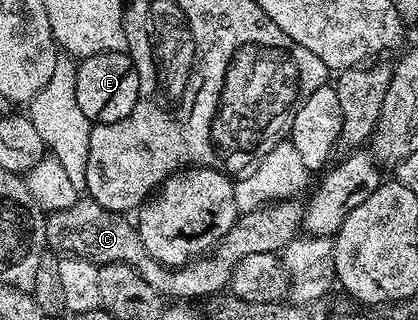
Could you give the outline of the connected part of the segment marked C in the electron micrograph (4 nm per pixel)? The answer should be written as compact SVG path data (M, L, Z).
M80 199L73 203L73 207L65 207L65 211L47 213L45 223L46 248L56 249L59 255L74 255L91 261L94 265L132 265L164 299L178 299L183 303L194 302L194 297L214 298L222 294L230 286L231 276L248 255L262 253L278 254L295 237L300 236L303 229L303 211L305 205L302 200L270 201L268 205L257 207L253 211L244 213L235 221L225 236L219 240L214 249L201 257L196 257L190 265L172 267L162 265L149 251L145 251L145 243L141 243L138 228L127 222L128 218L122 213L111 213L101 207L96 201Z

